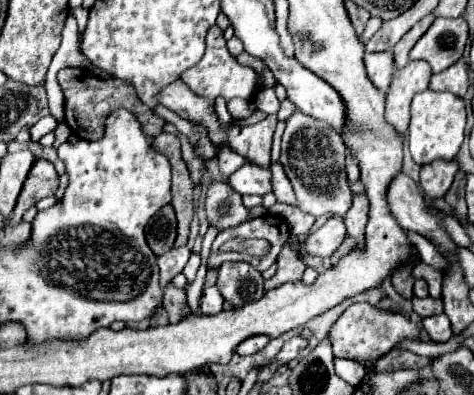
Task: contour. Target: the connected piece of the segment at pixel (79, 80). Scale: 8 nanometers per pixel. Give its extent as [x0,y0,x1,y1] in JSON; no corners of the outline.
[58,68,164,140]

